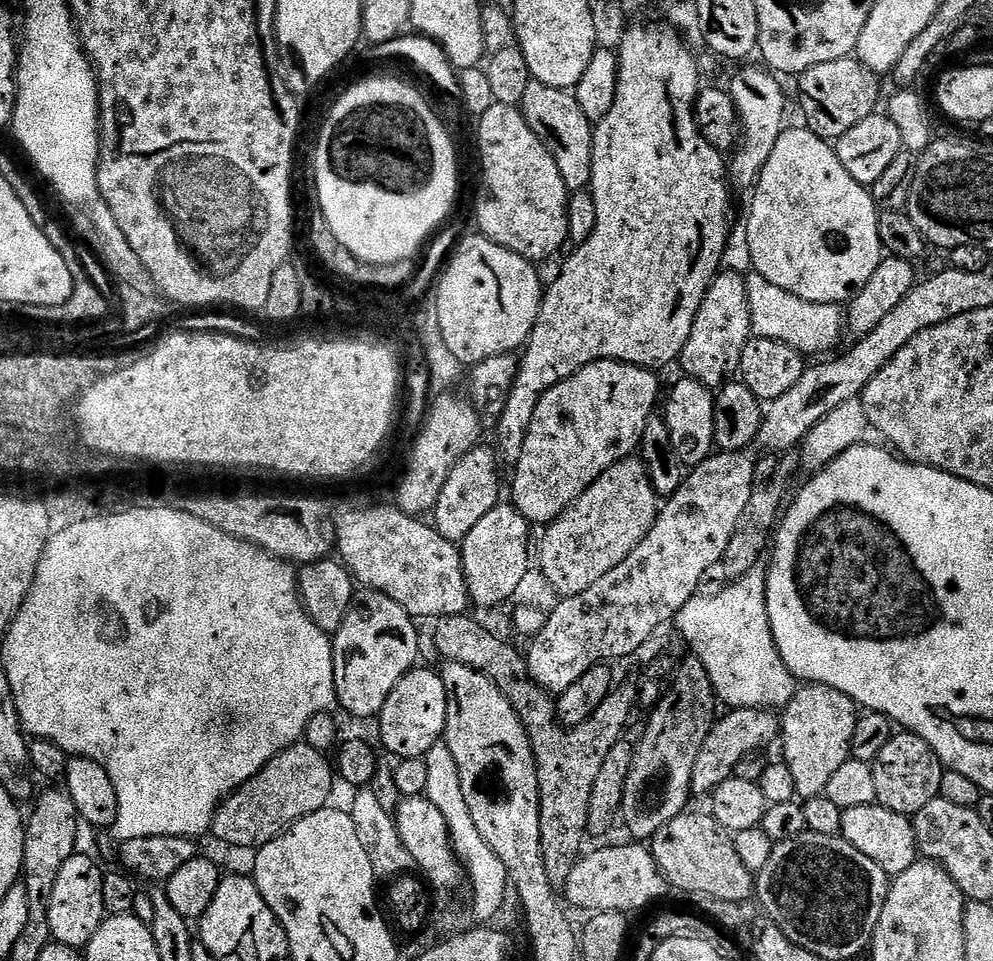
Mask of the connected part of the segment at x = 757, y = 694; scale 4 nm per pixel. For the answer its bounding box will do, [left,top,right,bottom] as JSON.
[674,565,794,719]

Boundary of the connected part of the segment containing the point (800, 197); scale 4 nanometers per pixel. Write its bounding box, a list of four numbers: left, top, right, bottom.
[744,127,878,308]

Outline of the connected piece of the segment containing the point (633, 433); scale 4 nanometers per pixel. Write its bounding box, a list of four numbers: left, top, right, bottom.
[518,359,662,513]

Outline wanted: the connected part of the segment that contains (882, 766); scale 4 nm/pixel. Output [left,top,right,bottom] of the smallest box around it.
[876,735,945,817]

